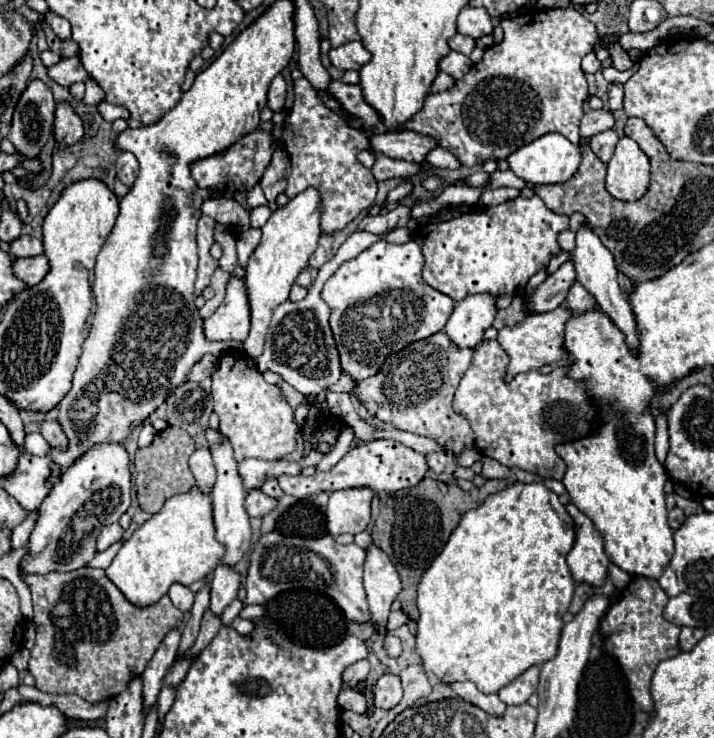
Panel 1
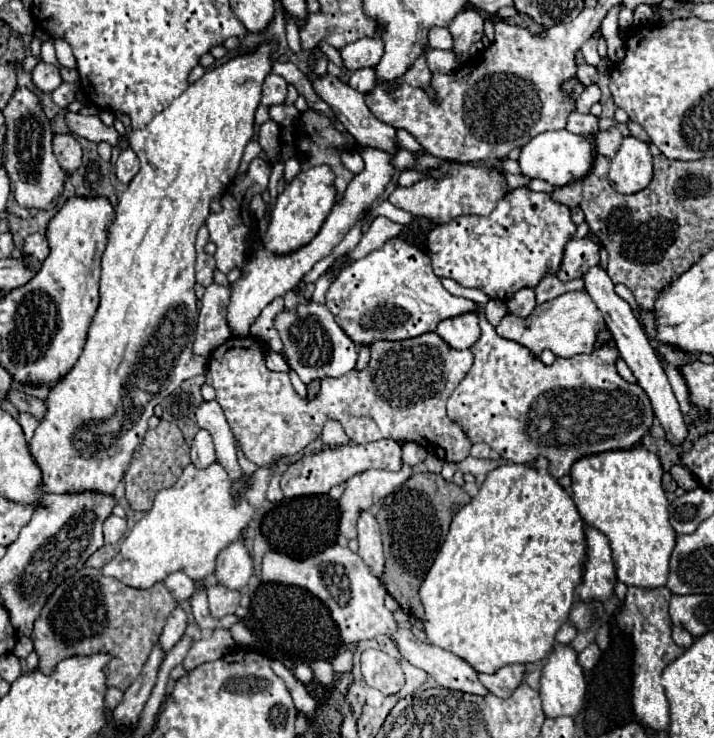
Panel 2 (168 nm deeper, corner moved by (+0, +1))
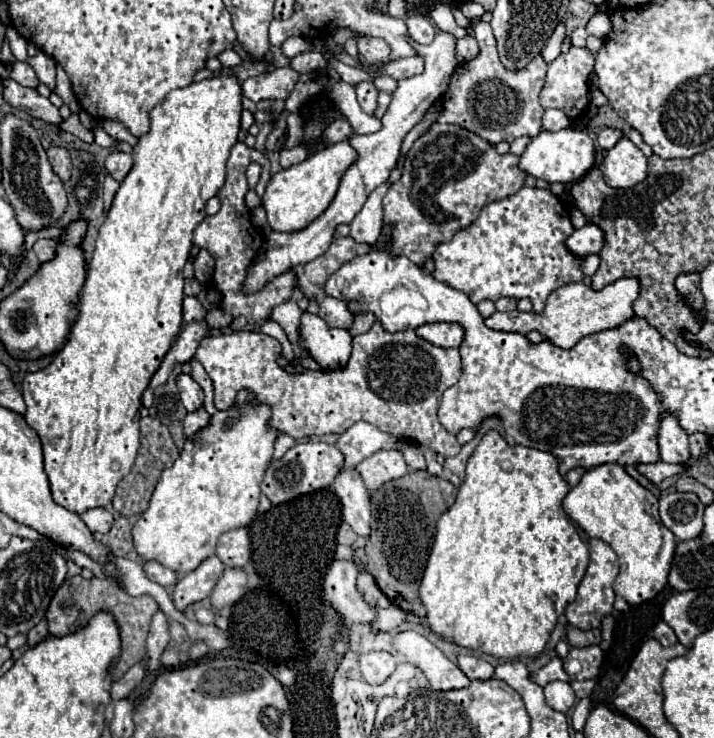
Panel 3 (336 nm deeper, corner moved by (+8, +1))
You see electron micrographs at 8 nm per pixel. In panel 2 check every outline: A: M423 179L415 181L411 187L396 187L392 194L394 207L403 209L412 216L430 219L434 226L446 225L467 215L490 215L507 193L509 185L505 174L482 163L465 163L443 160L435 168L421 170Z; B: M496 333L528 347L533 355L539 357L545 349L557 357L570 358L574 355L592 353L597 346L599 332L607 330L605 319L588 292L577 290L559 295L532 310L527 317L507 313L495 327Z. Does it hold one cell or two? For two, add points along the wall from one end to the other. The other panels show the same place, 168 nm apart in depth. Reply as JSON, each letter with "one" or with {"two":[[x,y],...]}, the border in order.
{"A":"one","B":"one"}

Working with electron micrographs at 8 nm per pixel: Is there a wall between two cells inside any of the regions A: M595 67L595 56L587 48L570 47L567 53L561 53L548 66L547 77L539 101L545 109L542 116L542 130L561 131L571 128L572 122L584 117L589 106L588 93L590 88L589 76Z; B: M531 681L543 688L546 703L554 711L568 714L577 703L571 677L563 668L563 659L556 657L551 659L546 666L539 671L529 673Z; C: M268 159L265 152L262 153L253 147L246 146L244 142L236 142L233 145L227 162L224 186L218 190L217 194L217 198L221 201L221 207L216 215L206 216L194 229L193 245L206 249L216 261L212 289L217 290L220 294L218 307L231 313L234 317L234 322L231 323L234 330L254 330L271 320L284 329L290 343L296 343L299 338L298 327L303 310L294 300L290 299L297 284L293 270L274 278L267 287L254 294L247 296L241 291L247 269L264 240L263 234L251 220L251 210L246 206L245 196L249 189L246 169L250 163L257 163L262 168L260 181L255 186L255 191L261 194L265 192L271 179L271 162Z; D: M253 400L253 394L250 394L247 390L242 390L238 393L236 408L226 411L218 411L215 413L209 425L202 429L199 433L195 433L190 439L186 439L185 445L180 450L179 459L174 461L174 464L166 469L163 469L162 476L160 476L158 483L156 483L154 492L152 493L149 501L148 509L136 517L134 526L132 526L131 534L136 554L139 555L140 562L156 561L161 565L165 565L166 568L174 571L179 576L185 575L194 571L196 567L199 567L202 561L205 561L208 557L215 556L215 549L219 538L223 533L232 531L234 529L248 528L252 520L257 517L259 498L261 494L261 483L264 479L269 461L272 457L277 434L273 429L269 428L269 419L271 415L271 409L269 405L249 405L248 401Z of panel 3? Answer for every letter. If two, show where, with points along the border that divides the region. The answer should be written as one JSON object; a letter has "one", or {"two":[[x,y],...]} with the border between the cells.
{"A":{"two":[[545,110],[551,107],[559,108],[572,121]]},"B":{"two":[[569,682],[559,679],[551,680],[543,688]]},"C":{"two":[[289,299],[277,304],[269,312],[269,319]]},"D":"one"}

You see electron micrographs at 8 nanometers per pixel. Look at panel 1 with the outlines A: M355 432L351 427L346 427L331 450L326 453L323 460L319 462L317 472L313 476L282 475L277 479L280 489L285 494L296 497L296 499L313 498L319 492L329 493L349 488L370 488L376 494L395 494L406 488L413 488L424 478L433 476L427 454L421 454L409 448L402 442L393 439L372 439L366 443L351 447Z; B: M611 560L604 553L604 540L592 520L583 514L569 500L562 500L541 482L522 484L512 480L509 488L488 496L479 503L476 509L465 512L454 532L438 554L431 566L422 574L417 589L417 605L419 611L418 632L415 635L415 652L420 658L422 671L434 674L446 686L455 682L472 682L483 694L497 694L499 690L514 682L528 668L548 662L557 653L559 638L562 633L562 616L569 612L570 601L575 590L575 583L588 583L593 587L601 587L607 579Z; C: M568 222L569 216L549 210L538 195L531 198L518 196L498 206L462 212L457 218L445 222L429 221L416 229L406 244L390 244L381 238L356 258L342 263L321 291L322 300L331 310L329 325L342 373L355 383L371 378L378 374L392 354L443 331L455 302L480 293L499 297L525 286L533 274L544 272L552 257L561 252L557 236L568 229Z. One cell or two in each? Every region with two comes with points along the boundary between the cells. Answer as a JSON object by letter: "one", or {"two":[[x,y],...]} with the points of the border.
{"A":{"two":[[351,447],[328,471],[317,471]]},"B":{"two":[[565,502],[564,507],[570,516],[574,533],[573,544],[565,559],[575,582]]},"C":{"two":[[412,239],[417,243],[424,259],[421,277],[427,283],[445,293],[454,302]]}}

